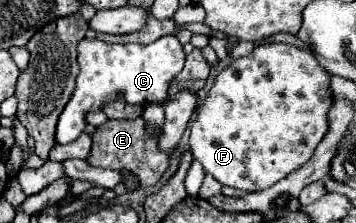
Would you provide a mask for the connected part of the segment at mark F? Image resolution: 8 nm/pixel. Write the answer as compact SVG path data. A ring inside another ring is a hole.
M293 44L255 46L249 56L233 60L233 64L217 74L207 98L197 108L197 114L189 124L189 146L193 158L203 164L207 174L225 186L243 192L271 188L271 184L279 182L283 176L289 176L295 168L301 168L303 162L313 156L319 140L323 140L327 134L327 114L333 106L333 90L329 84L331 76L321 64L317 64L311 48Z

